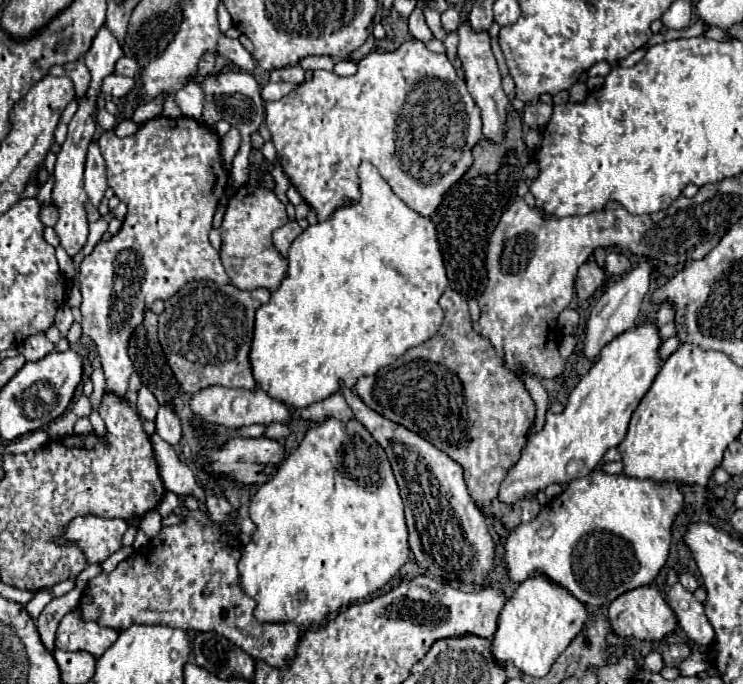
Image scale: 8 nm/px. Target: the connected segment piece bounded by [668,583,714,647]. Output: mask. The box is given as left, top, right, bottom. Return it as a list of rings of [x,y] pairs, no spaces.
[[[680,583],[672,585],[668,593],[668,605],[676,613],[680,627],[694,643],[708,647],[714,641],[714,629],[704,615],[704,605],[696,601],[696,597],[688,593]]]

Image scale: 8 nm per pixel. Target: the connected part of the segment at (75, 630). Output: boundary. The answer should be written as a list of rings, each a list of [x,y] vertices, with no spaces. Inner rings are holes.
[[[72,611],[68,613],[56,631],[56,647],[64,651],[88,651],[94,657],[100,657],[114,641],[118,639],[118,631],[100,627],[92,621],[80,621],[80,617]]]

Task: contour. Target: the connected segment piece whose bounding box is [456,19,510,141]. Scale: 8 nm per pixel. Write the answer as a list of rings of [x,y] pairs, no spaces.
[[[466,19],[458,25],[456,33],[458,33],[458,59],[462,61],[468,91],[476,101],[476,105],[482,109],[482,123],[484,123],[482,133],[490,141],[502,141],[506,133],[506,107],[510,101],[502,91],[502,77],[490,49],[490,35],[488,31],[474,31]]]

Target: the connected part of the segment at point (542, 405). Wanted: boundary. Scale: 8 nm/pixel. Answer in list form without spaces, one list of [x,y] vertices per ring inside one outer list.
[[[526,373],[522,377],[522,381],[524,381],[526,389],[530,391],[530,395],[532,395],[534,403],[536,403],[536,421],[534,421],[530,433],[538,433],[544,427],[544,417],[546,417],[546,409],[548,409],[548,393],[542,387],[542,383],[536,377],[532,377],[530,373]]]

